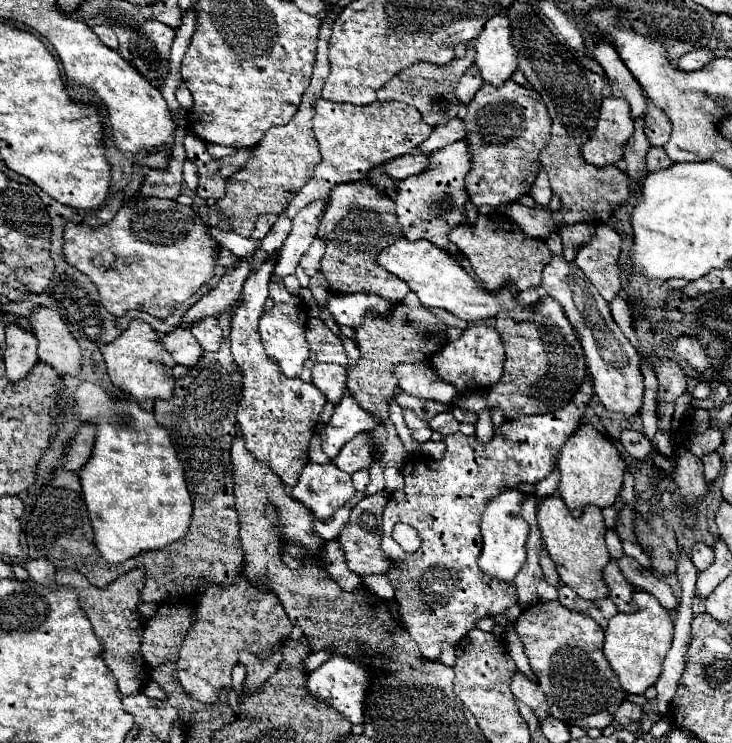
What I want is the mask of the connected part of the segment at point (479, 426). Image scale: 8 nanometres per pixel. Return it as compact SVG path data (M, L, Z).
M480 412L478 422L476 422L476 440L487 443L494 434L494 426L490 422L490 412Z

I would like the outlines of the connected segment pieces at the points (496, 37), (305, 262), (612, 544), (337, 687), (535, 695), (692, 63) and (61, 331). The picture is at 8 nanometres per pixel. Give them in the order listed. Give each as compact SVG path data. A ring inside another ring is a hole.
M502 14L492 16L480 36L474 42L476 60L482 78L486 84L502 86L518 68L516 66L516 52L510 40L510 26L508 18Z
M314 238L310 250L308 250L308 252L302 256L302 260L300 260L300 266L304 268L304 272L306 272L308 276L314 276L314 274L318 272L322 254L324 254L324 242L322 242L320 238Z
M606 528L606 546L608 546L608 552L610 552L612 558L620 558L620 556L624 556L620 538L618 538L618 534L616 534L612 528Z
M330 656L328 662L324 662L318 670L310 672L306 678L308 692L322 704L332 706L336 712L340 712L348 722L360 724L362 716L362 704L364 704L364 690L368 686L368 680L372 678L372 670L364 670L364 666L344 658L344 656Z
M516 674L516 678L512 680L512 692L516 692L516 698L520 702L524 702L538 718L538 722L544 722L548 718L548 704L546 704L546 698L540 690L538 684L530 682L526 676L522 674Z
M694 50L694 52L680 56L672 64L682 72L692 72L692 70L702 70L712 58L714 58L714 54L700 54L700 50Z
M34 306L28 314L28 326L38 338L40 362L76 376L80 372L80 348L68 326L48 306Z

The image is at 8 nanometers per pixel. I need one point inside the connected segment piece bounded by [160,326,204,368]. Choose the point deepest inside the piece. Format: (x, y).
(180, 344)

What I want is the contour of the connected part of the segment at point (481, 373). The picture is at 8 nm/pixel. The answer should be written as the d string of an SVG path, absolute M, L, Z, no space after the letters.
M478 324L472 328L466 328L458 340L448 342L440 352L436 352L432 358L432 368L436 374L452 384L460 394L476 394L478 386L494 386L500 380L502 374L502 362L504 362L504 346L500 342L500 336L496 334L496 328Z

